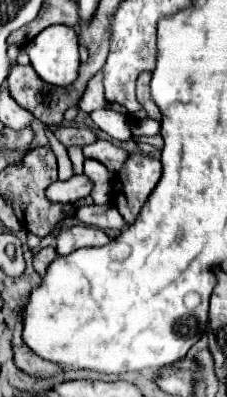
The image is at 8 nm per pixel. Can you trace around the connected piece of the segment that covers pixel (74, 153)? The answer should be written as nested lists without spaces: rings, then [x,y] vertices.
[[[71,146],[71,148],[67,148],[67,152],[69,152],[69,158],[73,162],[75,174],[81,174],[83,172],[83,160],[85,160],[85,156],[81,152],[81,146]]]

